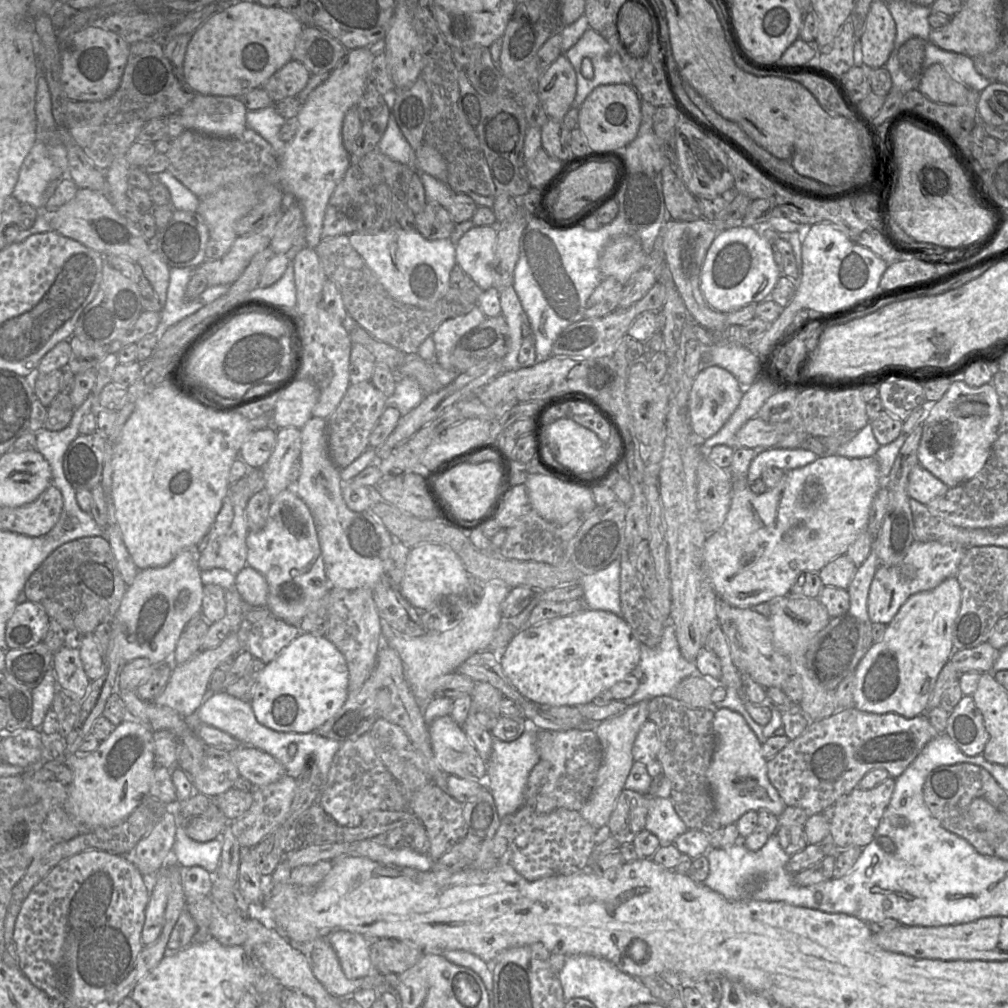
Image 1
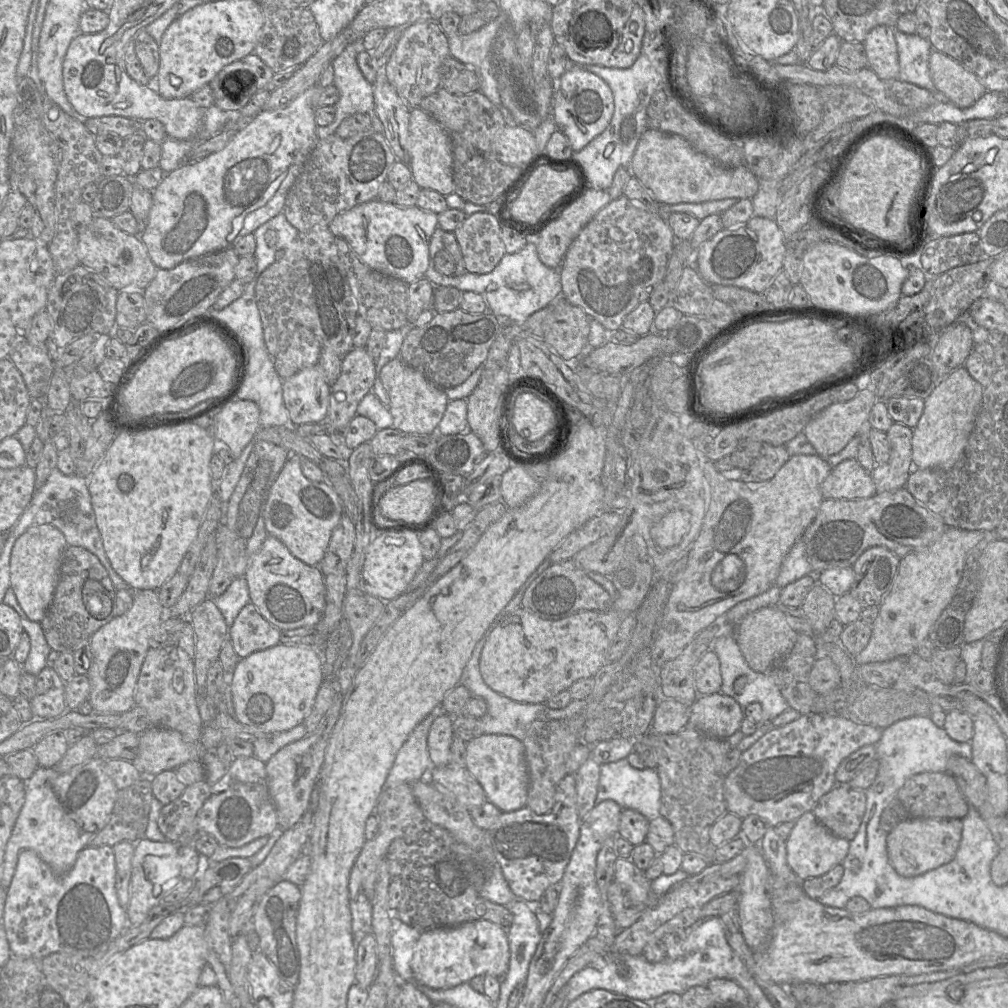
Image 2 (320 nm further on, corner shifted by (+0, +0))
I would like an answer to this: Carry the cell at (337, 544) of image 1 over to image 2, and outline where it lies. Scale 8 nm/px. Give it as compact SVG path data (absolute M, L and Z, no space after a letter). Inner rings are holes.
M289 452L289 458L271 488L264 511L268 535L279 539L303 563L319 566L342 515L342 504L329 482L307 479L301 469L301 456Z

